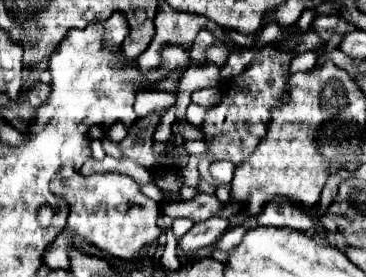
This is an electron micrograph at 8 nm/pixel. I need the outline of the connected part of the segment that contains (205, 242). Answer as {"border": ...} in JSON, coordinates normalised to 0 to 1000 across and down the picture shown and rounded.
{"border":[[[598,780],[566,787],[566,794],[555,794],[555,801],[533,801],[533,816],[489,866],[489,895],[516,917],[516,910],[527,910],[527,903],[577,888],[577,881],[593,874],[593,859],[598,859],[620,823],[626,823],[626,801],[609,794],[609,787],[598,787]]]}

